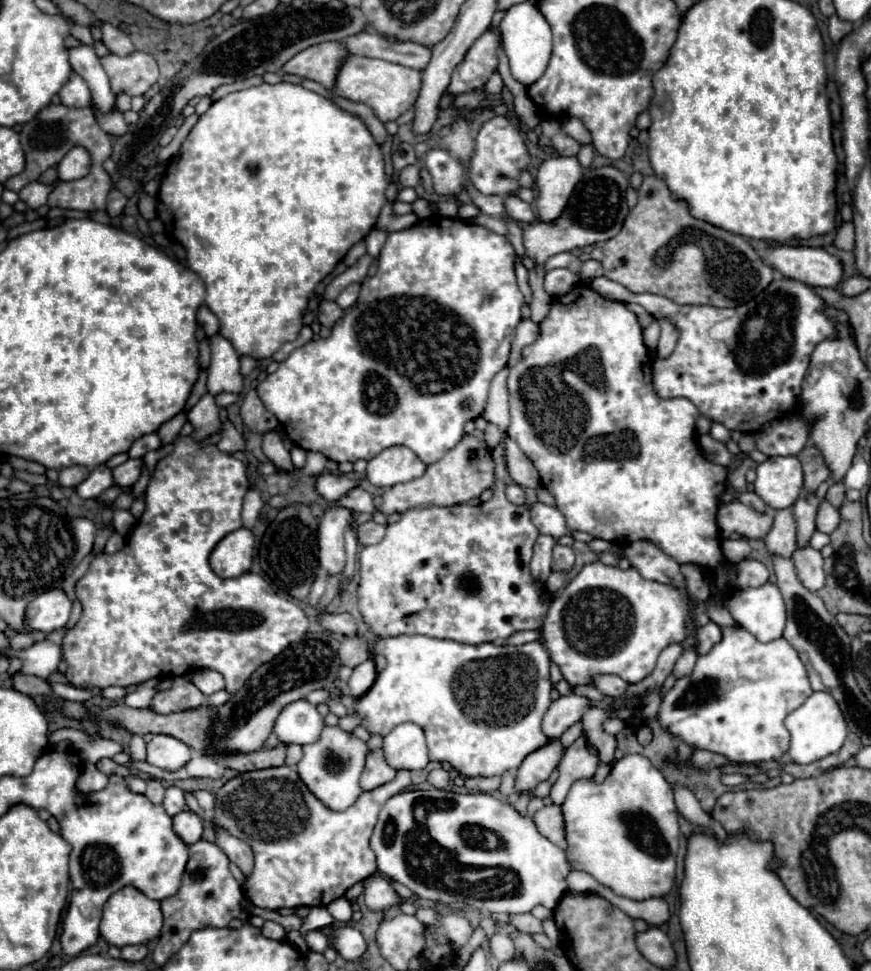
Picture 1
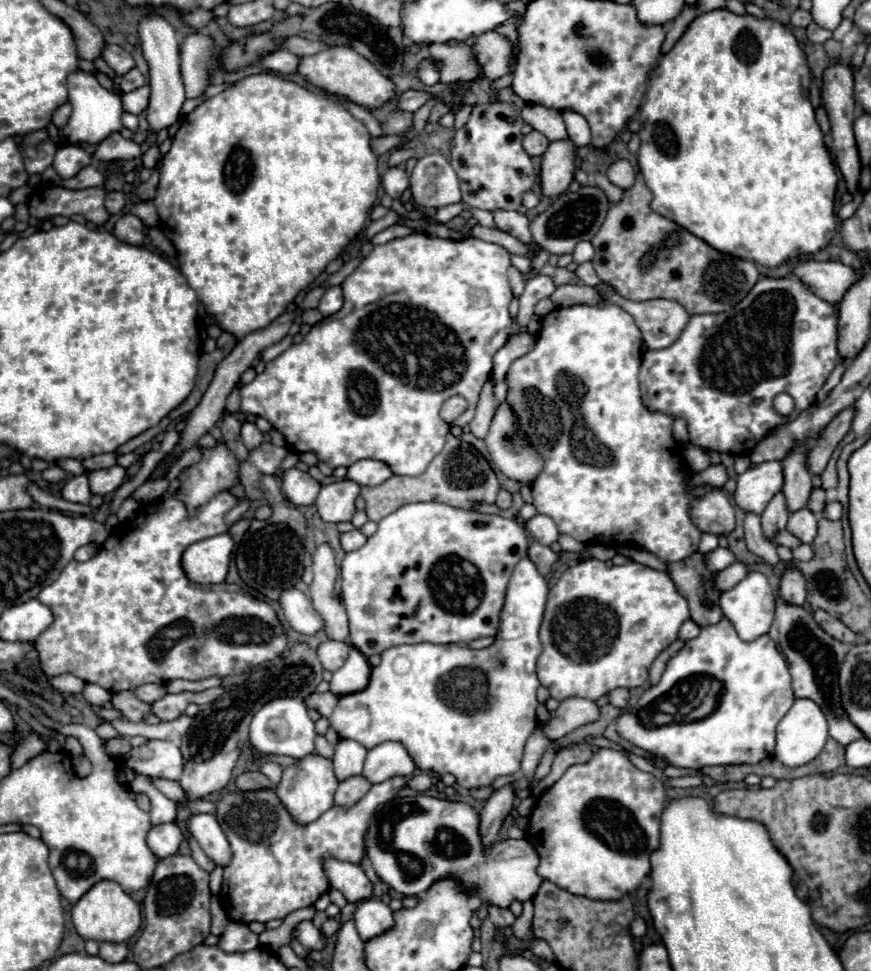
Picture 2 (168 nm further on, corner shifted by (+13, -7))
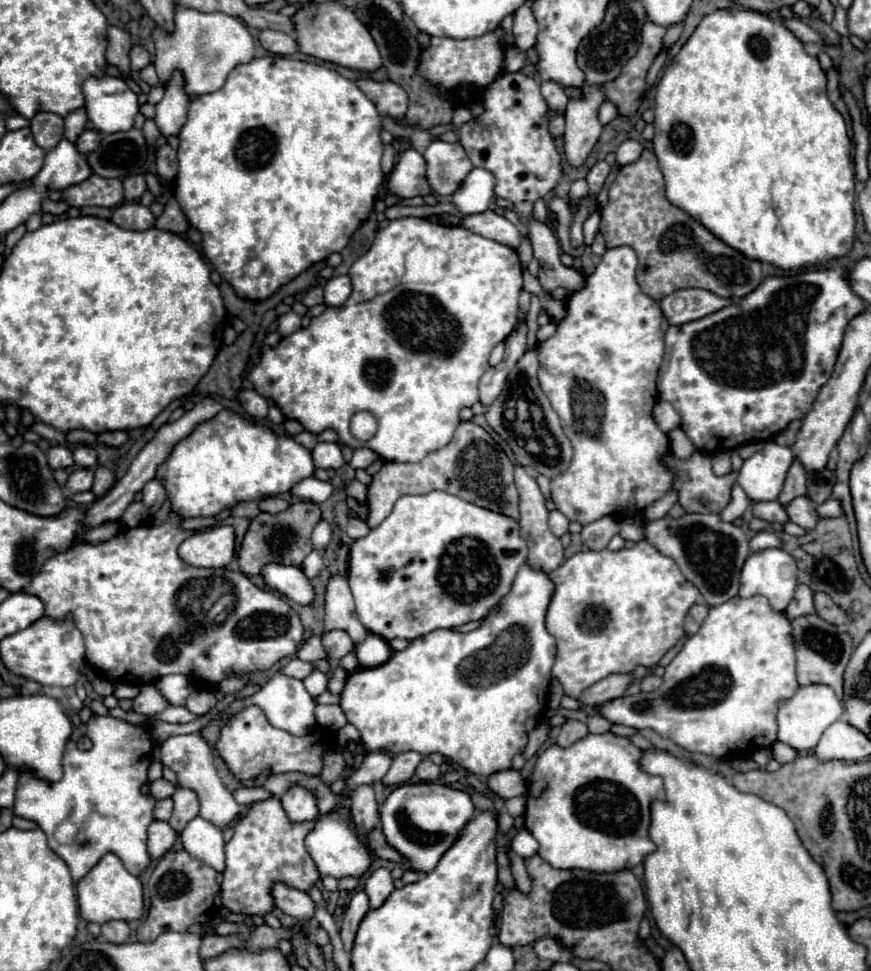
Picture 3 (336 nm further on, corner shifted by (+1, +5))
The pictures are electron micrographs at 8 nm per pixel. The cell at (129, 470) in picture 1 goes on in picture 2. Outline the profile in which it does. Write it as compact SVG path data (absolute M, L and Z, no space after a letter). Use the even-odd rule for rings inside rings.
M112 466L106 470L92 470L88 472L90 478L90 490L92 494L110 494L114 492L124 480L126 480L126 470L122 466Z

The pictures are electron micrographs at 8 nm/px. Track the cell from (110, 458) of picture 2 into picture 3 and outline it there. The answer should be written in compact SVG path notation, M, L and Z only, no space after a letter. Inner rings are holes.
M79 444L73 451L73 458L78 467L93 468L97 465L98 454L94 447Z

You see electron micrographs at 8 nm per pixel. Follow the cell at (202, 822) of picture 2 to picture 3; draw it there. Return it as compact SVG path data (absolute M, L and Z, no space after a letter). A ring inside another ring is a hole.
M200 734L172 736L172 738L168 738L166 742L160 744L160 752L162 752L162 764L176 772L178 786L190 788L190 790L194 790L198 794L200 816L204 820L212 822L214 826L220 826L220 828L228 826L232 822L232 818L240 812L240 806L234 800L232 792L228 792L226 786L222 784L218 768L214 766L214 760L212 760L212 752L210 752L208 742Z

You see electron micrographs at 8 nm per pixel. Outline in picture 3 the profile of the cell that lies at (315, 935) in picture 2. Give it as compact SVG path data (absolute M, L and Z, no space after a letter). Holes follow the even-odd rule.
M274 882L270 894L274 898L274 904L288 916L296 918L300 924L306 924L314 918L314 902L306 892L290 888L284 882Z

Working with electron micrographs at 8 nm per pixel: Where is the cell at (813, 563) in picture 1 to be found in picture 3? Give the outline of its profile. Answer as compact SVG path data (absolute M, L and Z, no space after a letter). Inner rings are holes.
M800 584L798 588L796 588L796 594L794 594L794 598L792 598L792 602L788 604L788 608L786 608L786 618L792 622L792 620L796 620L798 616L808 616L808 614L814 614L814 592L808 588L808 586L804 586L804 584Z

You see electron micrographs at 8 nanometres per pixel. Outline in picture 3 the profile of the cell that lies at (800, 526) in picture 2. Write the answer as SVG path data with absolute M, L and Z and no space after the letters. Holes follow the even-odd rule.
M798 496L798 498L794 498L790 504L784 506L784 510L786 510L790 522L802 526L804 530L812 530L812 528L816 526L818 518L820 518L820 516L816 514L814 504L810 502L808 496Z

